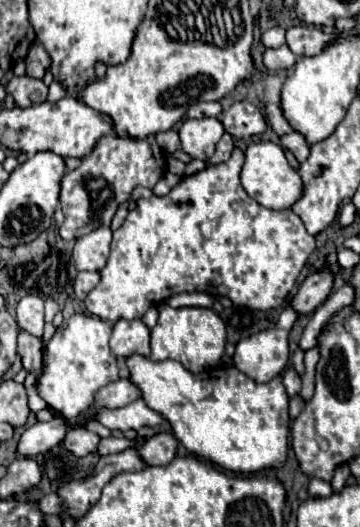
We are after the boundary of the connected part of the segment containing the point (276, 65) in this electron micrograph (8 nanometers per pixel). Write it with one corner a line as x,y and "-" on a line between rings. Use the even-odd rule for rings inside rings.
288,46
264,52
264,66
268,70
292,70
294,64
296,64
296,56

